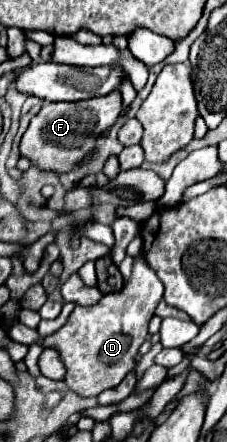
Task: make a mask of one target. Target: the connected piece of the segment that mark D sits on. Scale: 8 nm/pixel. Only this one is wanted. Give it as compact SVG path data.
M135 256L133 272L119 292L105 294L93 306L75 306L67 324L43 340L43 346L55 346L65 364L65 384L83 398L97 396L107 388L115 388L133 368L139 346L147 340L147 326L163 296L163 284L155 270Z

